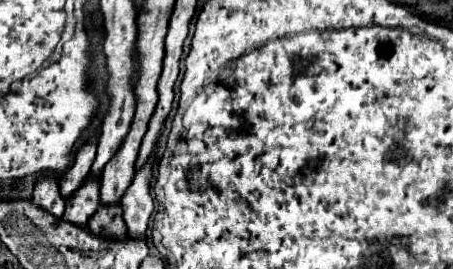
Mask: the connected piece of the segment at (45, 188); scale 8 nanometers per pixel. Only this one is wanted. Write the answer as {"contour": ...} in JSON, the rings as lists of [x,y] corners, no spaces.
{"contour":[[[38,178],[32,194],[32,202],[42,208],[44,212],[50,212],[54,218],[62,218],[64,214],[64,200],[58,196],[58,182],[54,178]]]}

